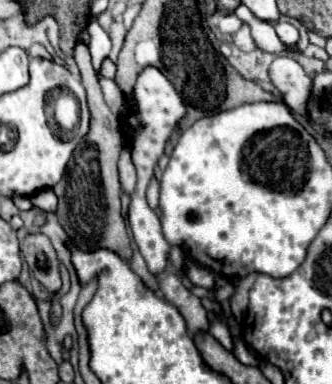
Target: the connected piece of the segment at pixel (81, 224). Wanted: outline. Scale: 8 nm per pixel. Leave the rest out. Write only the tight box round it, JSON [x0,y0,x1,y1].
[53,42,131,260]

